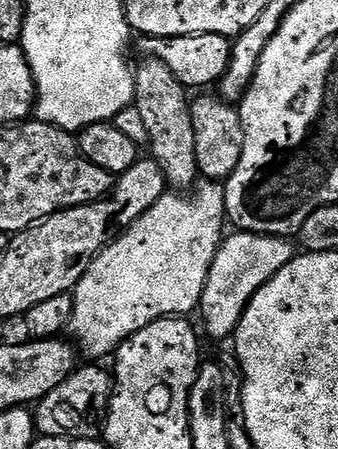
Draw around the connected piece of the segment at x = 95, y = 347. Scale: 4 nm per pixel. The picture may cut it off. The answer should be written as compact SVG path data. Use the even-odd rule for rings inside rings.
M198 183L185 195L173 190L166 191L159 202L151 206L151 210L144 212L131 227L101 249L101 253L91 262L91 266L78 282L72 293L73 316L67 325L68 331L73 331L72 339L76 347L89 356L105 356L108 352L110 355L116 353L117 347L128 336L143 330L143 326L160 320L163 316L184 317L189 314L185 312L192 308L194 311L201 303L211 262L221 247L221 223L224 225L226 220L225 189L220 183Z

